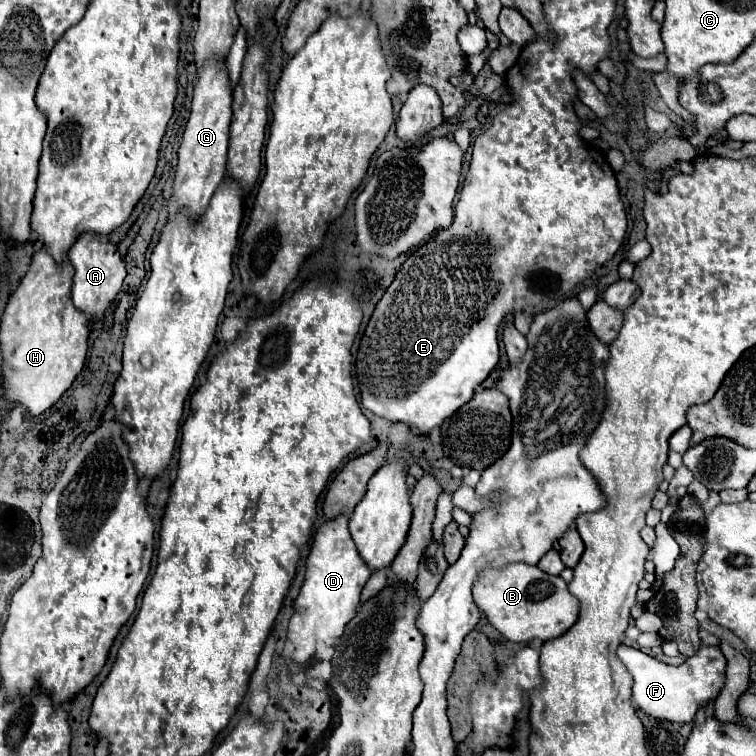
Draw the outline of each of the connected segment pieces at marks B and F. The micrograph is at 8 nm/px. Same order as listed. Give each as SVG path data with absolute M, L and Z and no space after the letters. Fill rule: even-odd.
M513 562L513 564L507 564L503 568L485 566L483 572L479 574L475 586L473 586L473 598L475 598L475 604L481 608L481 612L487 616L487 620L491 622L491 626L495 630L499 630L511 642L527 644L535 638L539 638L543 642L557 638L557 636L565 634L565 630L569 630L579 618L579 602L569 592L567 582L561 576L545 574L537 566L529 566L523 562Z
M621 644L617 648L619 660L633 676L633 706L647 712L653 718L669 722L691 722L697 708L705 706L711 698L717 698L725 684L725 656L717 646L701 646L695 656L687 658L681 666L669 666L643 654L637 648Z

